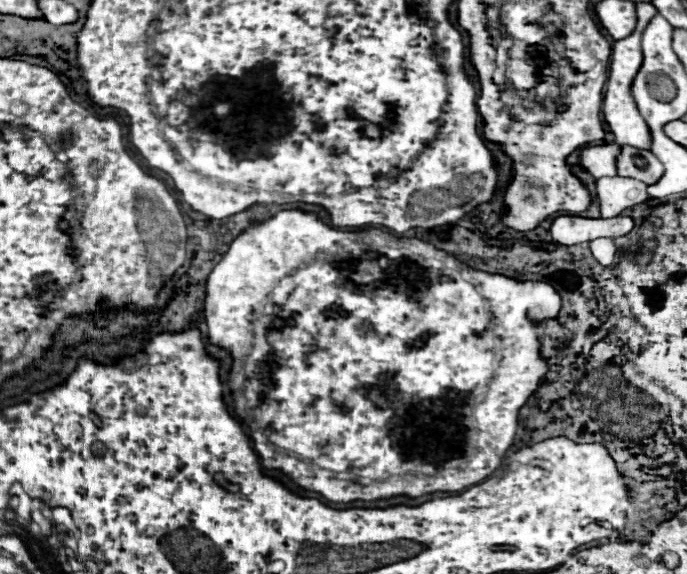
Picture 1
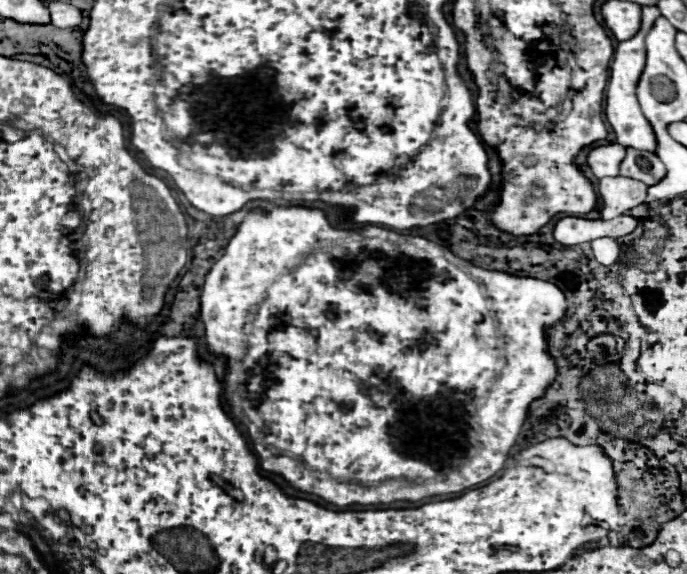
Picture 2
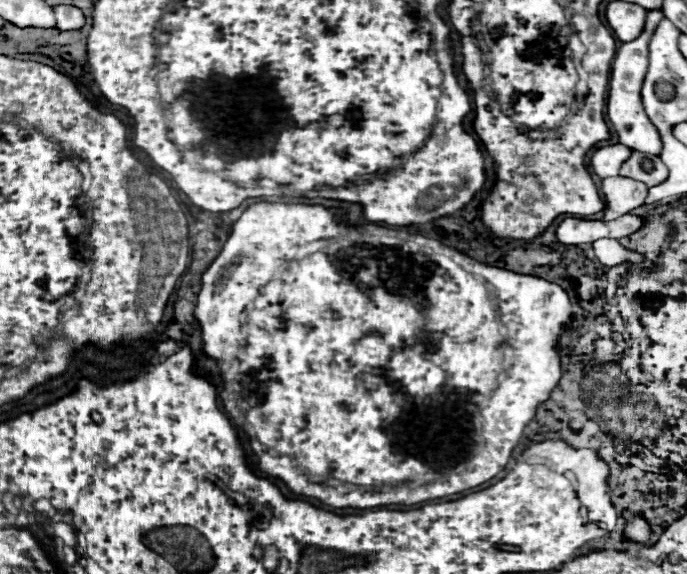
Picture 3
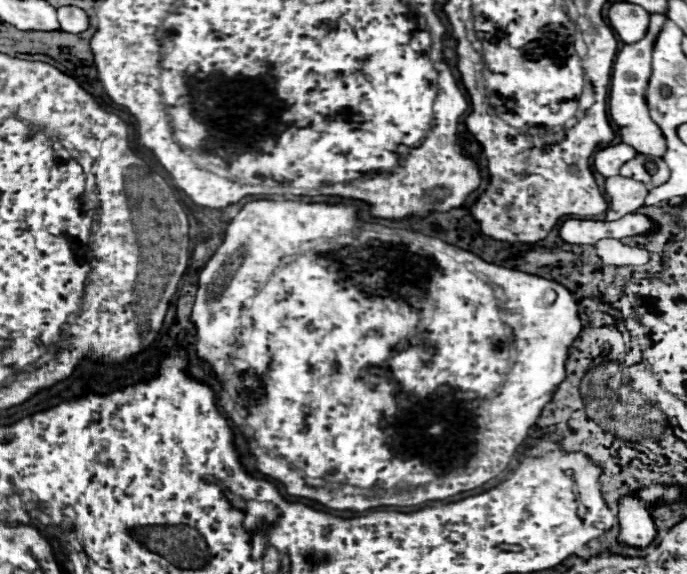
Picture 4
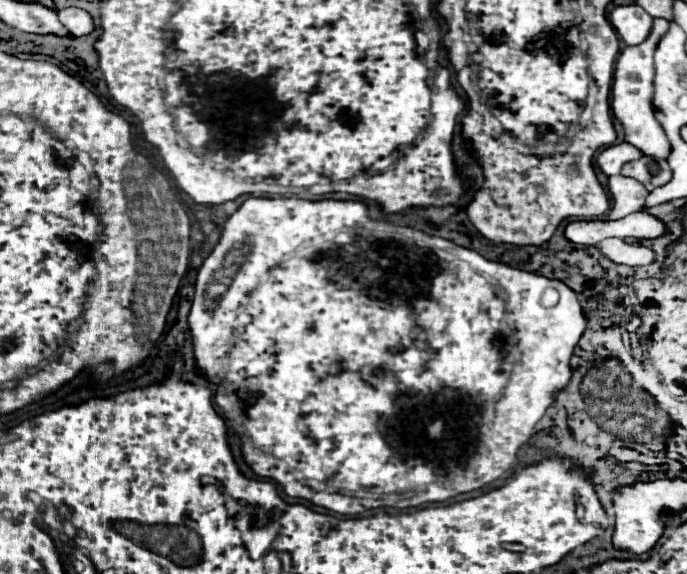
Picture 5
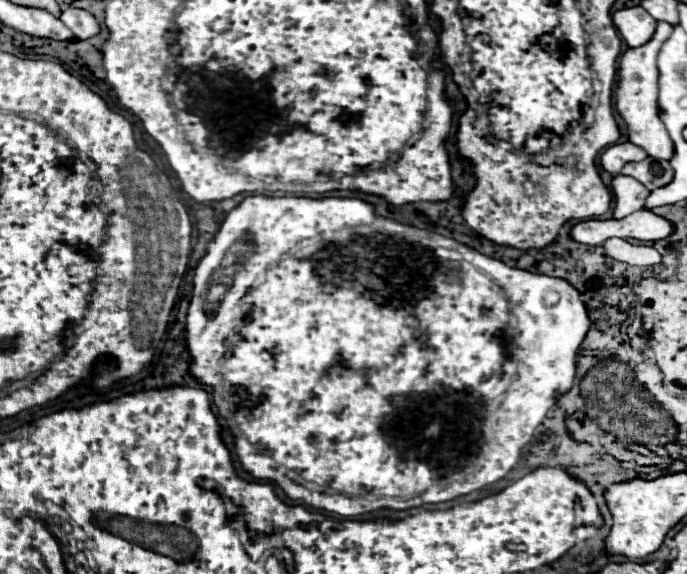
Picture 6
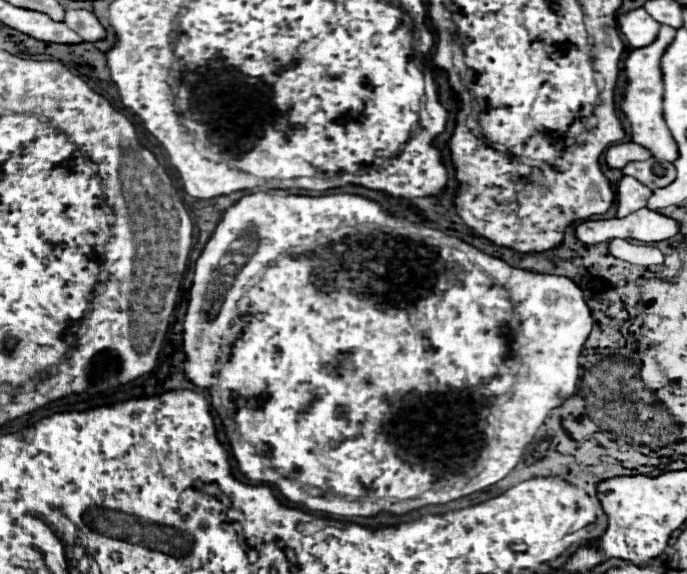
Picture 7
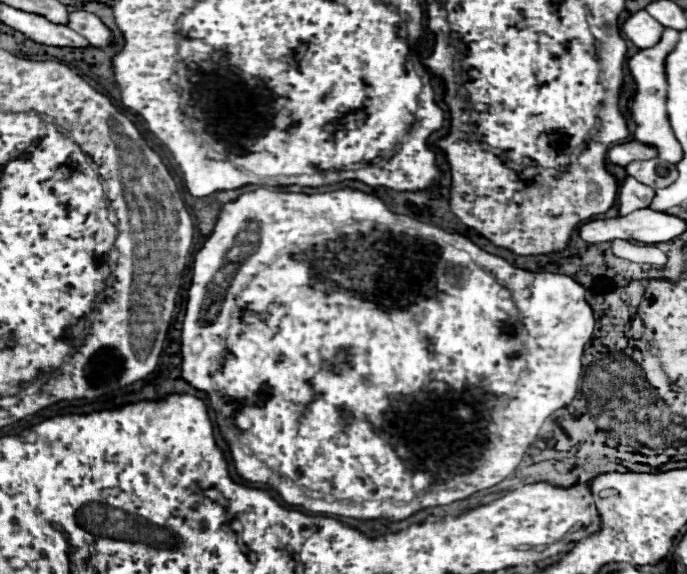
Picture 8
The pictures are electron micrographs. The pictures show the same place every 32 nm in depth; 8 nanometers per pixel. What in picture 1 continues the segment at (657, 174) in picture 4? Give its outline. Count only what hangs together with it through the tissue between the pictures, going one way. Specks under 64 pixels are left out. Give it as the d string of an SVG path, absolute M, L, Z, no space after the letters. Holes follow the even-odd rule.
M624 148L618 158L618 176L634 178L644 184L654 184L664 174L662 162L652 154L638 148Z

